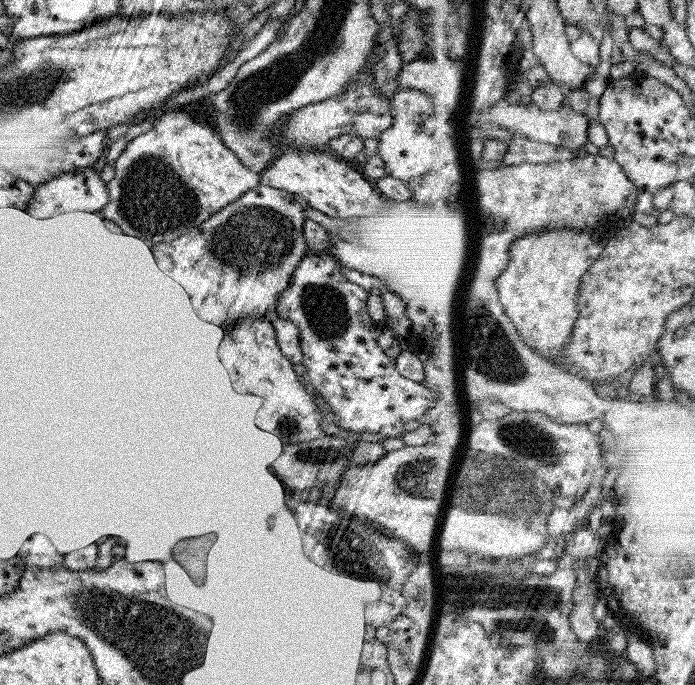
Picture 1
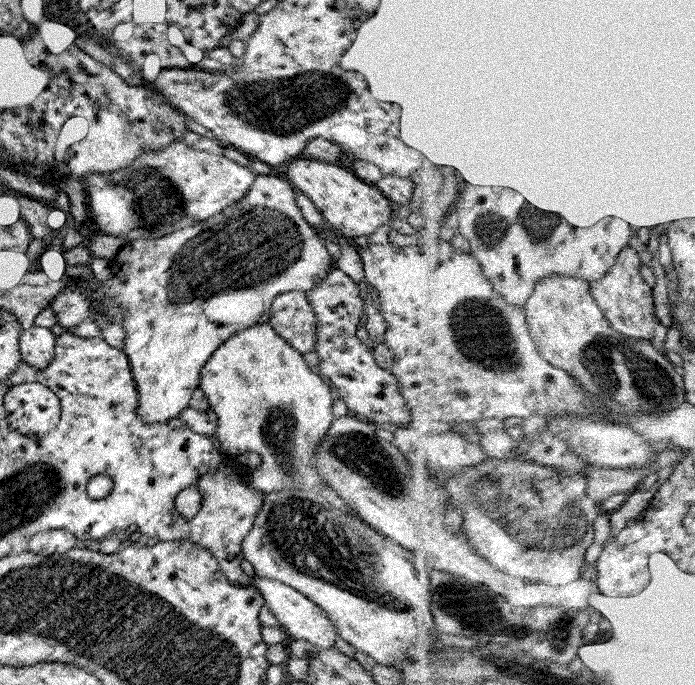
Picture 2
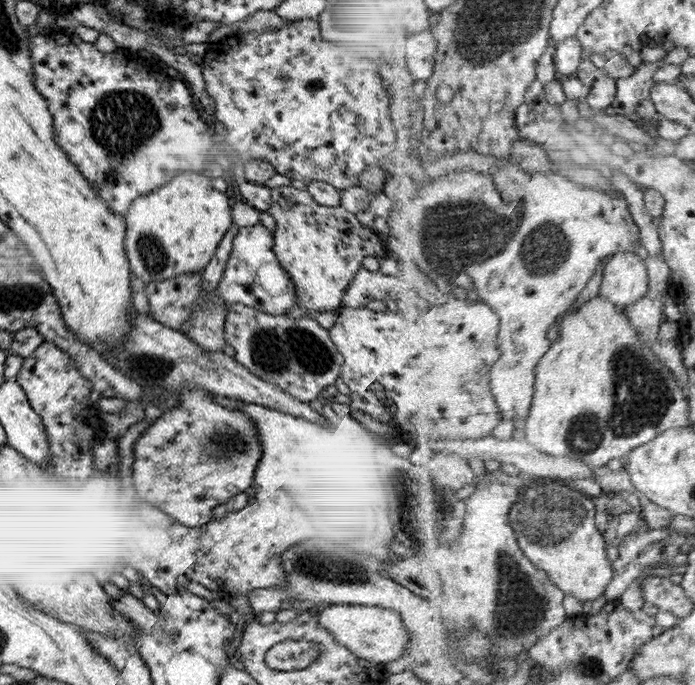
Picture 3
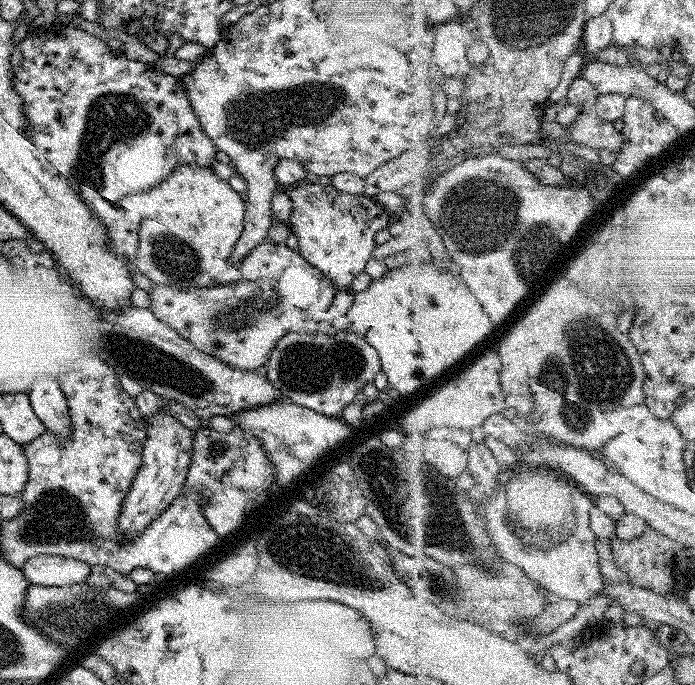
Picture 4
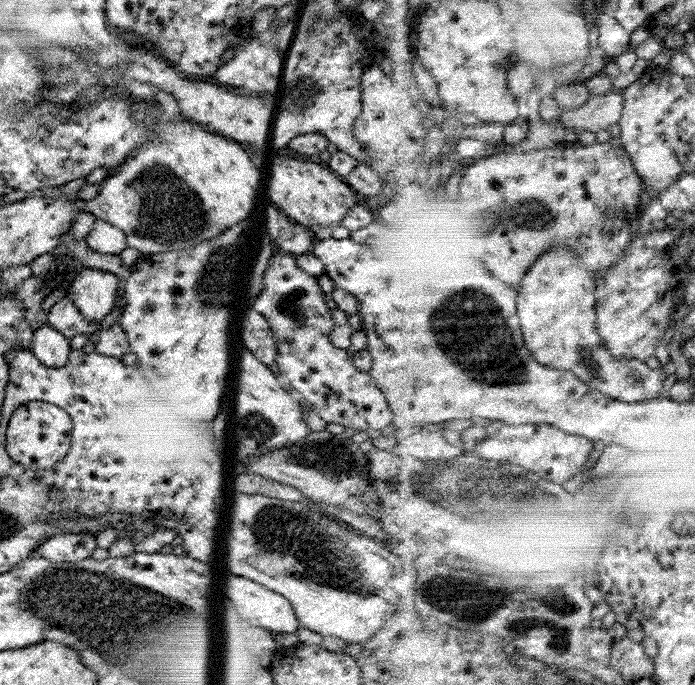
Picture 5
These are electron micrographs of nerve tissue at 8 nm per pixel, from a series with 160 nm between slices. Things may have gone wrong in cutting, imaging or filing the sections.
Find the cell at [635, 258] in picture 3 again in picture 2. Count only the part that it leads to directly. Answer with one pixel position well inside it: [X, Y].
[626, 300]

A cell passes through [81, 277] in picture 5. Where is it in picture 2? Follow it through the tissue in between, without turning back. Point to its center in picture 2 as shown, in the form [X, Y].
[72, 307]

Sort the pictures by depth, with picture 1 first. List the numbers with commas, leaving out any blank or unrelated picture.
1, 5, 2, 4, 3

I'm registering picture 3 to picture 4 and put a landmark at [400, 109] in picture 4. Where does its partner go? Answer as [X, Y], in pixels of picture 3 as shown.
[382, 119]

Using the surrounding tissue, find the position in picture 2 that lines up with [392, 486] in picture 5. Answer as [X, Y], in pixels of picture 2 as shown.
[406, 478]

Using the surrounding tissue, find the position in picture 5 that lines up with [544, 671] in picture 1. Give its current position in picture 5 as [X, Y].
[560, 666]

